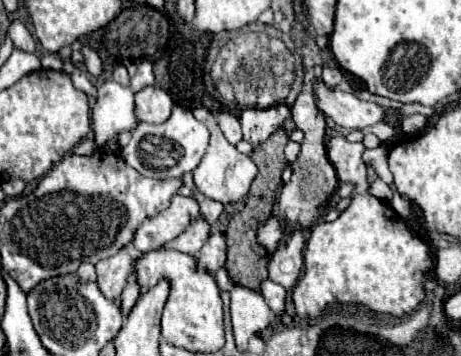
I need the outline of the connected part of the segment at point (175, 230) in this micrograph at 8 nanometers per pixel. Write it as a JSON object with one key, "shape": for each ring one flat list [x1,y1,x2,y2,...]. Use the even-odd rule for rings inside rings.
{"shape":[[175,195,169,209,165,209,157,217,149,217,143,221,143,225,137,229,133,237,133,245,143,253,161,249,165,247,165,243,181,235,181,231,185,231,185,227,189,227,193,219,199,217,201,213,195,199]]}

